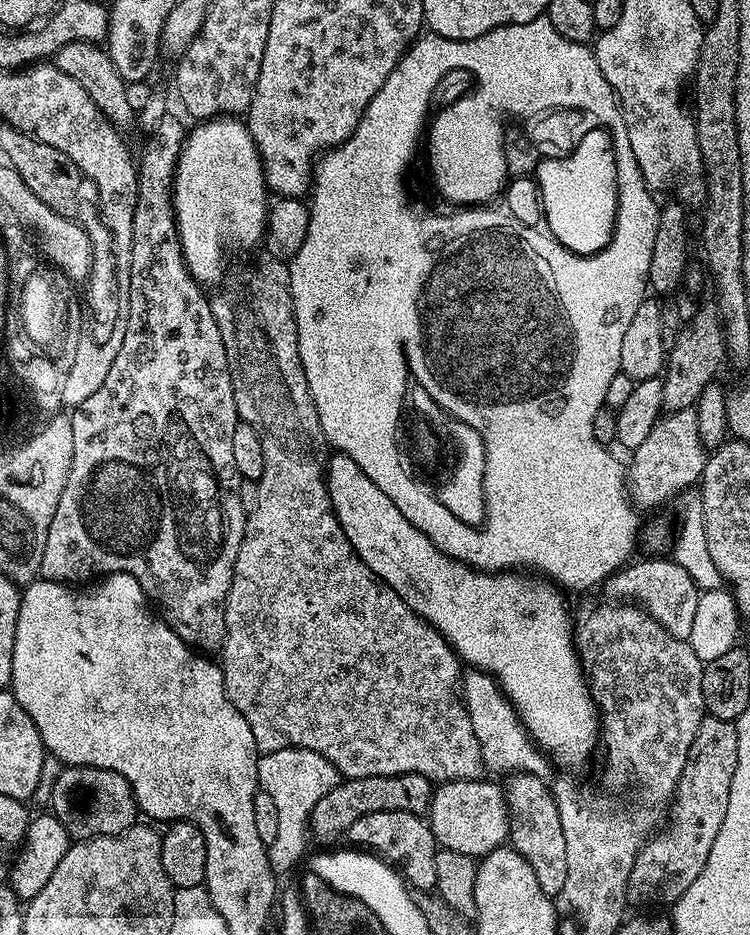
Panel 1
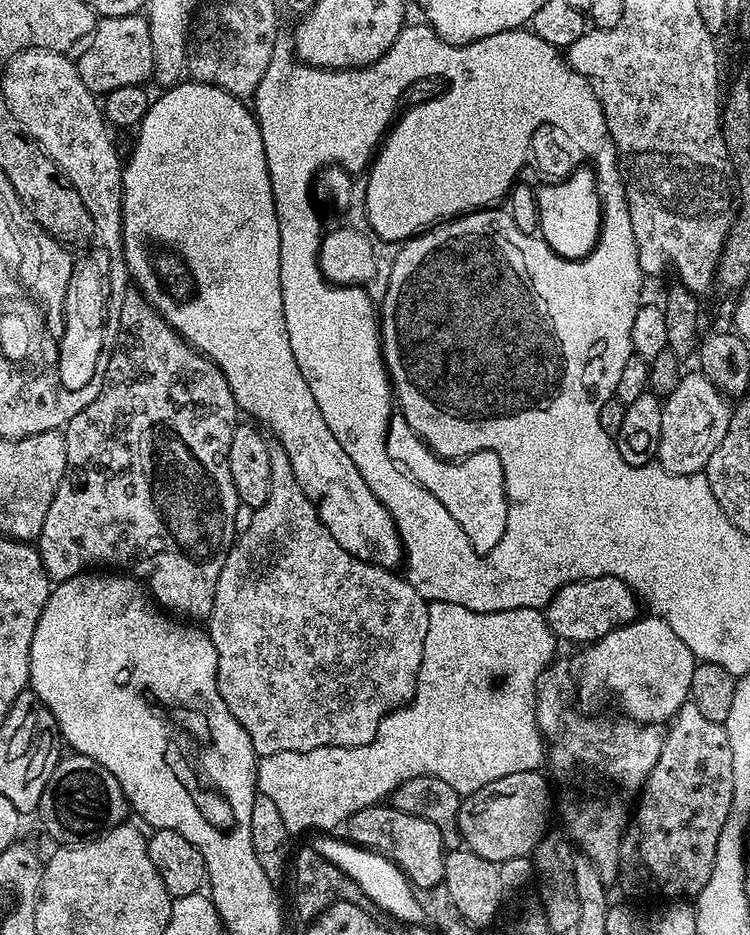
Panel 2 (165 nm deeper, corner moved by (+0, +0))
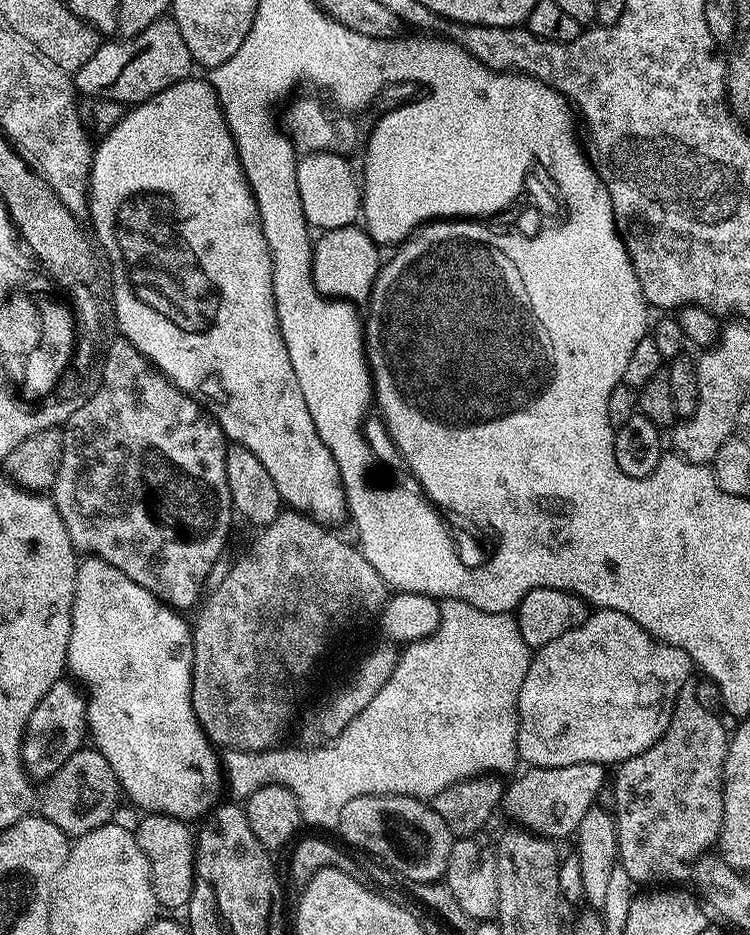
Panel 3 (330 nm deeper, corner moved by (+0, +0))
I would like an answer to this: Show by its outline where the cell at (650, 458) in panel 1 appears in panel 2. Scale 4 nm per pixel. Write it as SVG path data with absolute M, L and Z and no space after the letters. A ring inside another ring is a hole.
M699 370L685 371L678 386L669 396L663 397L662 438L658 438L656 460L659 467L675 476L704 472L710 462L710 454L718 450L718 442L726 438L734 408L729 397L720 392Z

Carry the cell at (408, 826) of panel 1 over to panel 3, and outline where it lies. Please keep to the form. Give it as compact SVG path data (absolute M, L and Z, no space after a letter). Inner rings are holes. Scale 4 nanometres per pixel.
M363 796L346 802L342 810L342 818L338 818L335 831L352 848L361 848L380 860L385 860L392 868L397 868L404 876L409 876L416 886L439 881L448 871L450 850L454 837L450 826L446 826L442 814L432 808L428 800L420 800L416 796Z

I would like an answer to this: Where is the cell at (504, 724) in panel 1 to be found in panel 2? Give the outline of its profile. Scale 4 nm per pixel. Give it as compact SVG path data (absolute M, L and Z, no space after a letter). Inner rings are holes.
M433 600L428 605L428 629L424 639L422 666L416 675L416 692L412 695L412 699L381 718L376 737L366 746L358 746L357 748L326 746L305 752L275 752L269 756L259 757L256 765L256 786L259 795L271 798L274 801L274 806L278 806L278 810L282 814L282 822L286 822L288 833L310 832L309 834L312 834L317 830L332 830L328 828L336 828L339 824L341 827L358 810L387 801L391 797L392 791L398 786L402 786L402 782L406 782L410 778L418 778L419 776L442 778L442 782L454 786L456 793L463 798L482 790L482 786L486 786L490 782L498 782L498 778L506 778L506 774L537 771L543 760L545 763L546 744L544 748L545 737L536 721L536 698L538 685L541 683L540 675L547 670L548 663L551 662L552 655L556 652L556 647L558 647L558 641L550 630L547 615L541 609L515 608L501 612L475 612L474 610L466 610L466 606L458 606L454 602Z

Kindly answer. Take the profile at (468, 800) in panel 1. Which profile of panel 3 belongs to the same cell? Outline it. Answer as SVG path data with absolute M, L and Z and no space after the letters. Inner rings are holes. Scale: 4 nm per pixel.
M575 764L574 766L558 766L557 768L529 767L513 784L509 783L504 790L503 811L508 811L508 816L519 827L535 832L537 836L557 838L556 836L571 837L575 833L578 822L582 822L582 814L590 810L597 803L600 791L605 791L603 764Z

